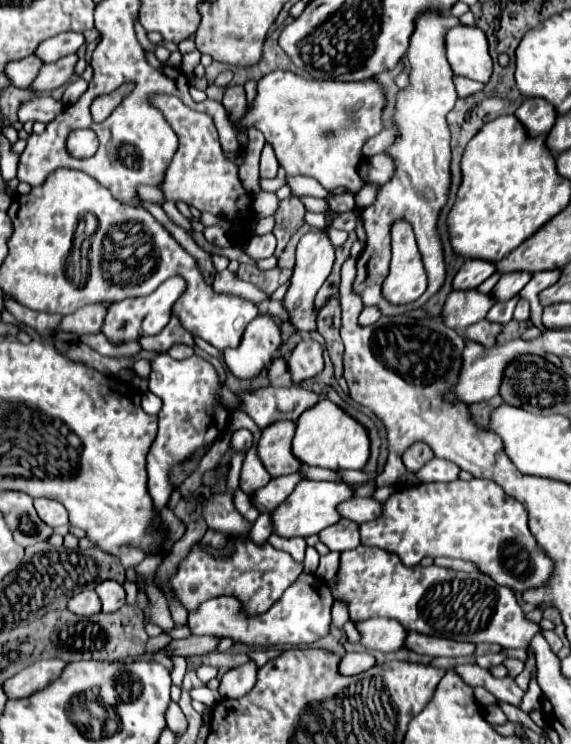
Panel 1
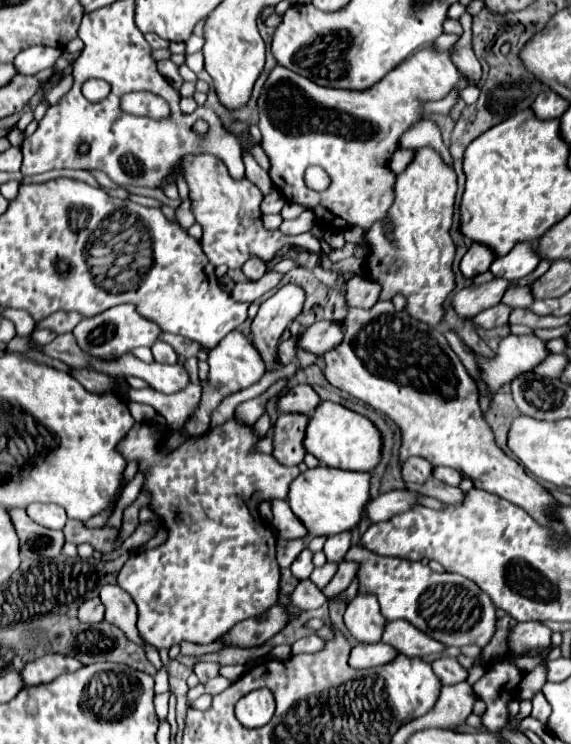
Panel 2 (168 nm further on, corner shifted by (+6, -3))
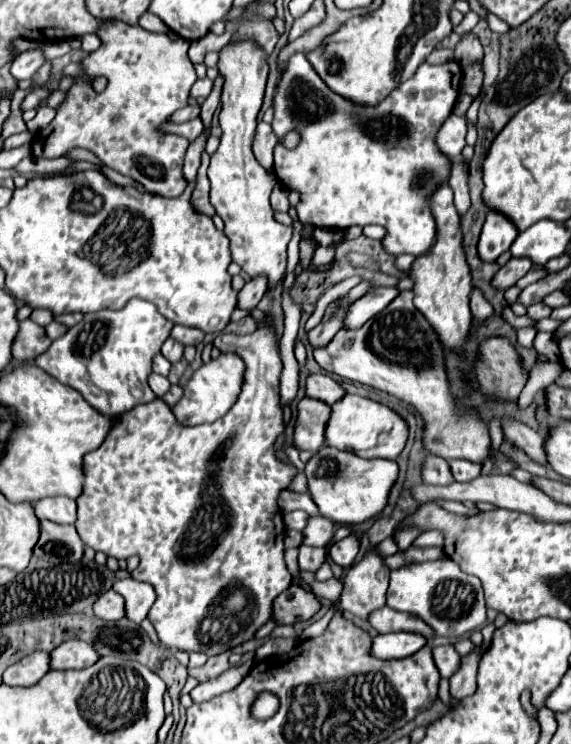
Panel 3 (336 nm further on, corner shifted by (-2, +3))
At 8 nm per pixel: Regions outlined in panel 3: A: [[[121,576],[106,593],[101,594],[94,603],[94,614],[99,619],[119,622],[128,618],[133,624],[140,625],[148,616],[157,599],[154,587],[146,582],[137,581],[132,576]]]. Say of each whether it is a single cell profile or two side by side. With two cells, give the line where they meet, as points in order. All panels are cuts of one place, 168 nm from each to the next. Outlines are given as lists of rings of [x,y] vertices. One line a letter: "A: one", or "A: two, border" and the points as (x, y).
A: two, border (110, 588), (115, 590), (123, 599), (126, 617)

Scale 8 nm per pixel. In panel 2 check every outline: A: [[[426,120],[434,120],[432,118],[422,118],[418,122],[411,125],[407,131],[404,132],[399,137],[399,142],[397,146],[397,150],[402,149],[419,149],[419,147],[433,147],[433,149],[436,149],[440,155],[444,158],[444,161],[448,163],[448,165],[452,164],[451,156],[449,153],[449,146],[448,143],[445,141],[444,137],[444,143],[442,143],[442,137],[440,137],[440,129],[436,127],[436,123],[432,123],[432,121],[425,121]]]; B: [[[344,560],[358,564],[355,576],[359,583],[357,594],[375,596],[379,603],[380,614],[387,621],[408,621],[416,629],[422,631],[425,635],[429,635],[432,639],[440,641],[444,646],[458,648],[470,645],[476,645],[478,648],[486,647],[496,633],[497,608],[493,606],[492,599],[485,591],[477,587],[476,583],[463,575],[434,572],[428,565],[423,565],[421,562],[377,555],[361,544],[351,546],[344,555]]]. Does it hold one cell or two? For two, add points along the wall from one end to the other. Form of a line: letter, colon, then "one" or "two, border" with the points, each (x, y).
A: one
B: one

